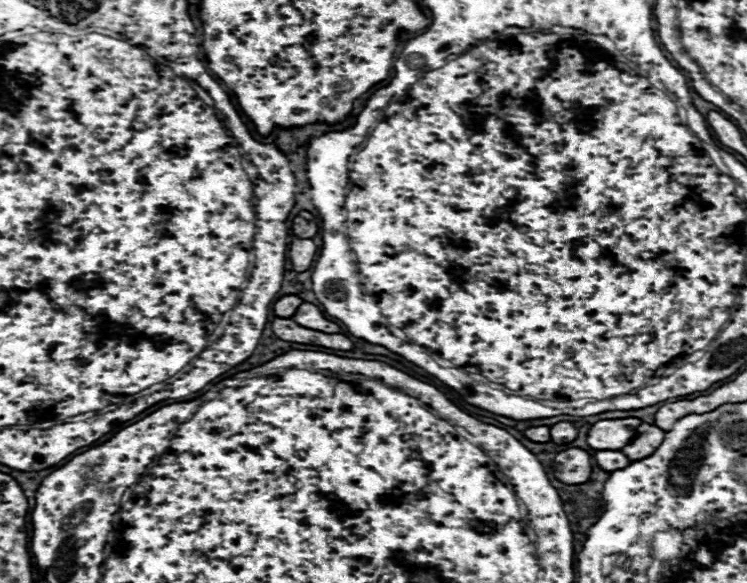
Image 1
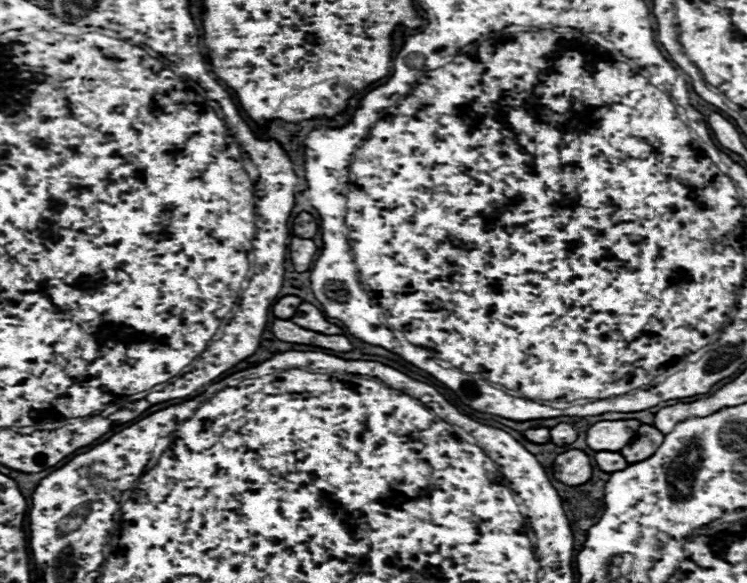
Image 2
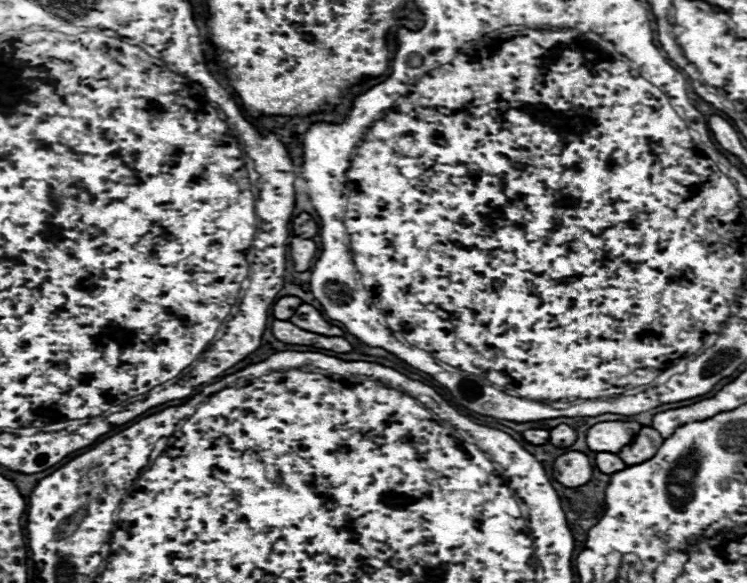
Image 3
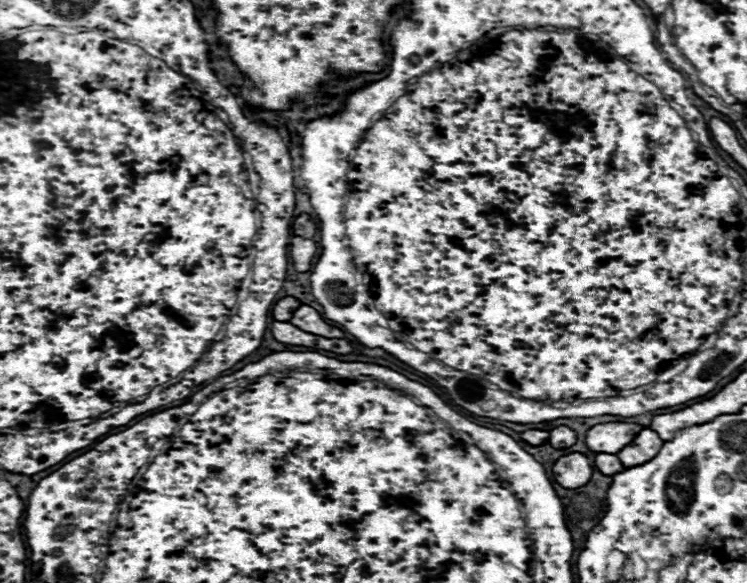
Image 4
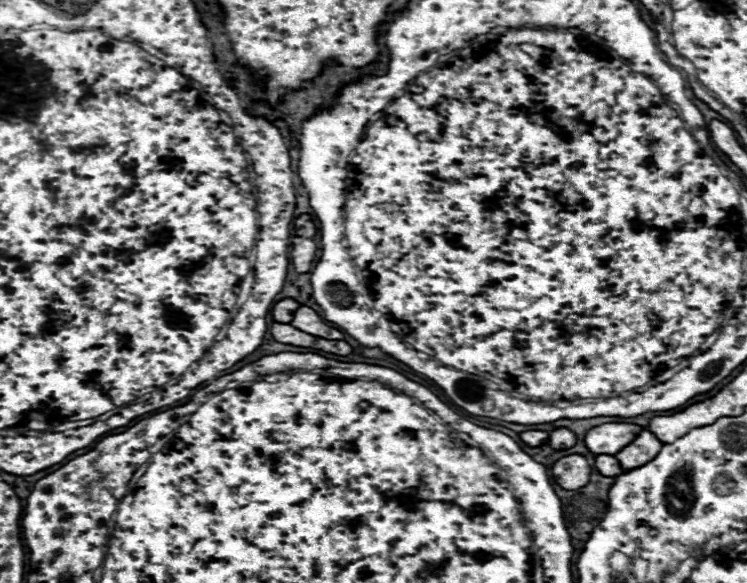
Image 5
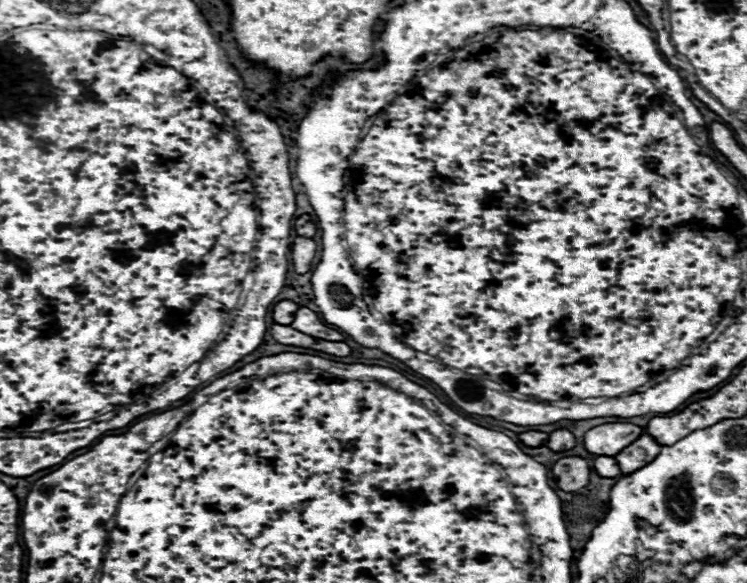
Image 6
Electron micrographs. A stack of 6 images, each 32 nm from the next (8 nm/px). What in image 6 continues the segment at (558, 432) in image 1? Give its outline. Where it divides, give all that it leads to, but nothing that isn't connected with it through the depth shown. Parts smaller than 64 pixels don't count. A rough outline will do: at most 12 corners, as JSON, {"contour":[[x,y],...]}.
{"contour":[[566,428],[550,432],[550,450],[570,450],[576,438]]}

